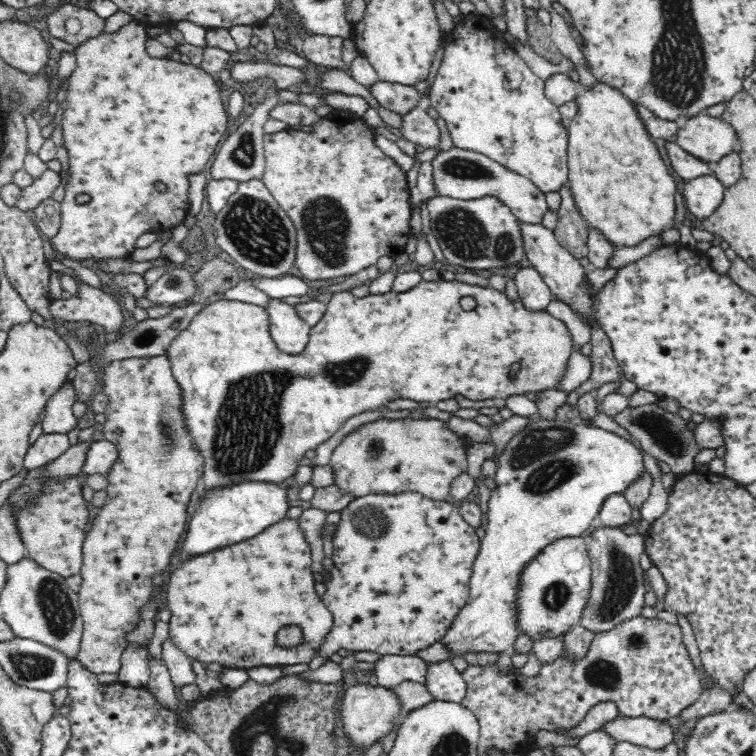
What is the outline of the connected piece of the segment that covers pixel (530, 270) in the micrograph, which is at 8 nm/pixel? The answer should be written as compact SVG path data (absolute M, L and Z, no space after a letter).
M524 265L516 270L515 281L519 298L530 310L547 309L548 304L554 301L549 286L533 266Z

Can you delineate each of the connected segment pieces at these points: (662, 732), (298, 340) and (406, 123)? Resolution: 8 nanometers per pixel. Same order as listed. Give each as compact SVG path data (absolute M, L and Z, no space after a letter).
M620 713L597 727L597 731L612 742L630 742L635 745L662 749L672 742L672 730L668 723L645 716L628 716Z
M280 299L272 300L271 308L266 309L270 312L272 340L282 352L292 357L301 356L308 347L311 328L296 316L290 305Z
M421 92L422 100L415 109L400 115L396 132L402 138L414 142L422 148L438 146L440 132L435 122L427 115L426 109L430 108L429 94Z

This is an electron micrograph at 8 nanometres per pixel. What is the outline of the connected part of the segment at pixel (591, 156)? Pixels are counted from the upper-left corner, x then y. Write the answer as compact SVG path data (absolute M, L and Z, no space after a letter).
M598 83L592 90L586 92L579 92L578 99L578 114L573 118L571 124L567 128L567 180L570 183L569 190L573 198L576 208L580 211L582 218L588 224L588 228L597 232L599 236L605 238L611 246L615 249L621 248L636 248L640 246L643 240L650 240L650 238L662 238L666 232L676 230L676 202L674 201L674 194L676 194L676 184L666 168L666 164L654 143L650 140L650 136L646 133L642 121L638 118L636 111L633 110L630 100L626 98L621 92L610 88L608 85Z

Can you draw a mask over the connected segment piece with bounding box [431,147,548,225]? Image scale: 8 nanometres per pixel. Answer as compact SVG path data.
M456 147L440 150L431 161L431 186L433 186L435 197L448 196L448 198L463 201L494 193L512 209L521 224L541 225L548 210L544 193L540 192L531 182L500 166L497 162L488 160L481 154Z

